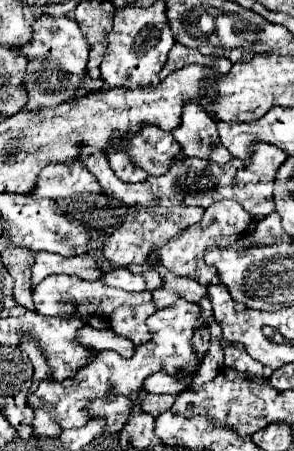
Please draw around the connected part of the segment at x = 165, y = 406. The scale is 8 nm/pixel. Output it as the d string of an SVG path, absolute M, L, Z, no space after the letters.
M147 394L141 400L139 408L141 408L141 412L147 412L153 418L157 418L159 414L163 414L163 412L167 412L171 408L173 400L175 400L175 394Z

